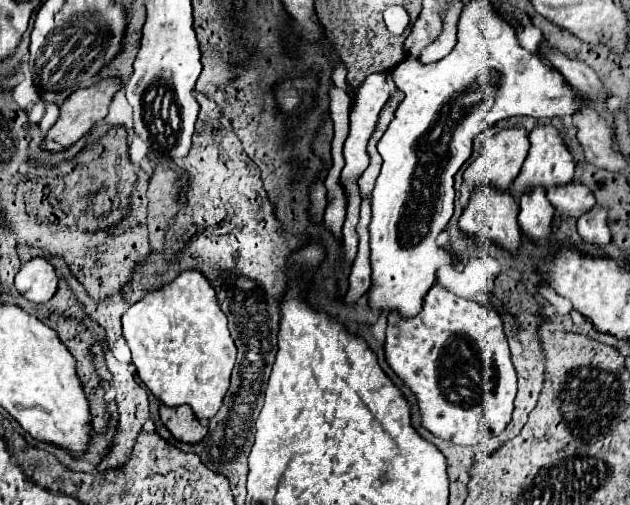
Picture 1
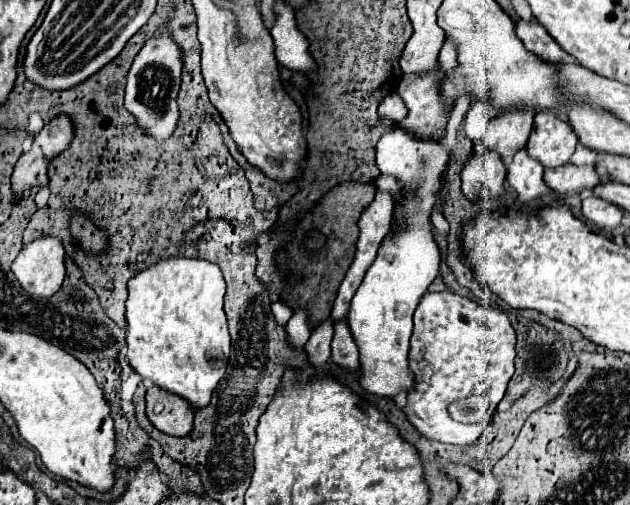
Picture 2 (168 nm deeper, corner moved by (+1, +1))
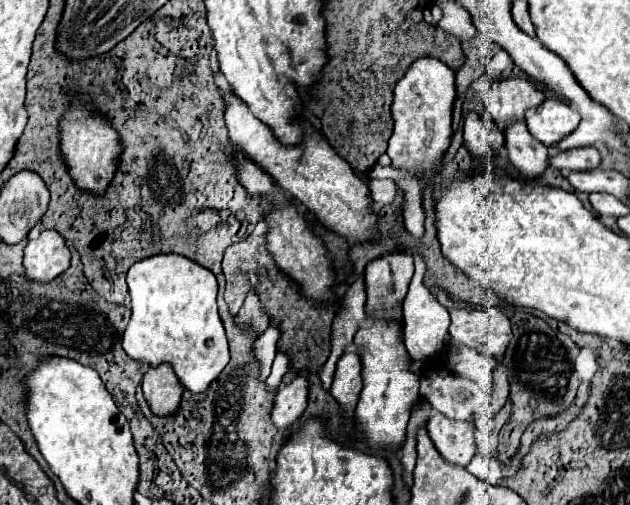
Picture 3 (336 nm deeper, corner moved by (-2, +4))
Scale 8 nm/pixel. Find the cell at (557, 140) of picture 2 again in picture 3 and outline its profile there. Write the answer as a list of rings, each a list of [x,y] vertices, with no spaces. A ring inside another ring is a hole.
[[[544,100],[538,108],[528,110],[526,114],[528,132],[548,148],[576,130],[578,122],[580,114],[562,100]]]

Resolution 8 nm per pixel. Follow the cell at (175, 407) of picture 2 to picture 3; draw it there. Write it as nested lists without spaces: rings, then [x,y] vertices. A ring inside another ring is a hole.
[[[162,364],[158,368],[150,368],[142,380],[142,390],[150,410],[156,416],[172,416],[178,412],[184,388],[170,366]]]

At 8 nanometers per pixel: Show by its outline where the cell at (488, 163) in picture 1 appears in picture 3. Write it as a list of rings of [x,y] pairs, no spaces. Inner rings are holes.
[[[508,78],[494,82],[484,92],[484,100],[494,124],[500,130],[506,130],[510,122],[524,120],[526,110],[538,108],[544,102],[544,94],[524,78]]]

